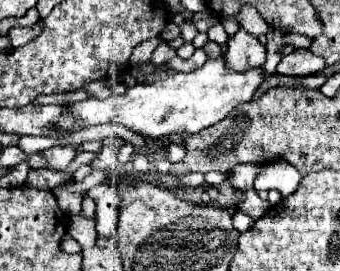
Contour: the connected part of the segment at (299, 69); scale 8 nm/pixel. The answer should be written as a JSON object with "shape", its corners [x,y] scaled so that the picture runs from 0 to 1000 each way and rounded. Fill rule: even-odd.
{"shape":[[[876,177],[824,221],[812,266],[835,280],[912,280],[947,251],[953,251],[953,221],[941,207],[924,207],[900,177]]]}

